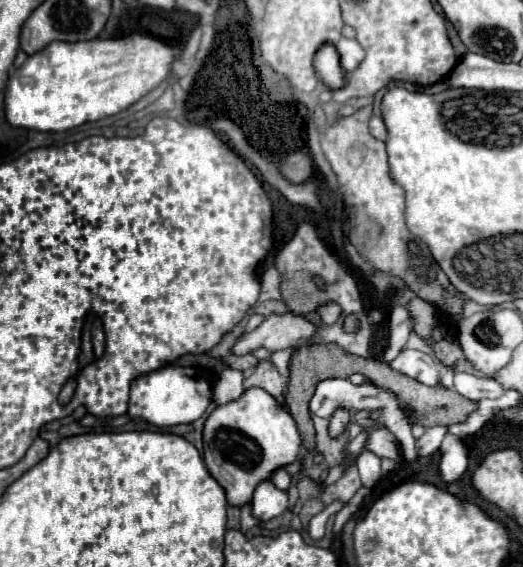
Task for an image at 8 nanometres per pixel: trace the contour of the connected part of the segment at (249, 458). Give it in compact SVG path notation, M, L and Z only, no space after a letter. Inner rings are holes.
M247 389L237 401L219 405L205 421L203 429L203 459L209 473L221 483L227 493L227 503L243 507L251 503L251 493L259 481L295 463L301 451L301 437L293 417L263 389Z

